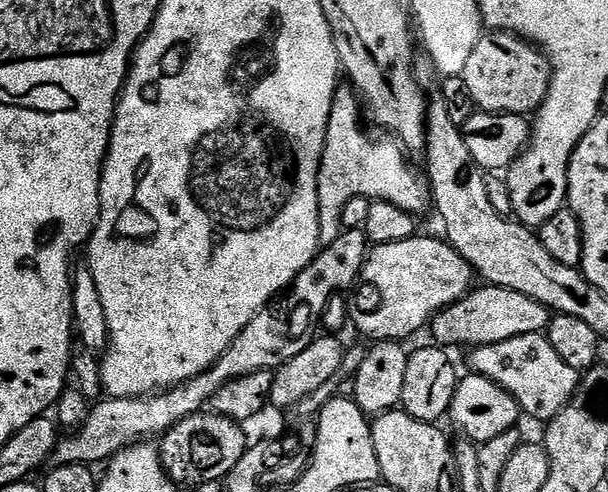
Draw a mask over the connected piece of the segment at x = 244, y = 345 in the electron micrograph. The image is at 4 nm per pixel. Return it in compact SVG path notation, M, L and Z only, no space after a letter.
M342 230L335 241L318 250L317 256L309 262L307 269L298 273L288 289L270 299L264 311L242 329L229 350L220 355L208 371L199 373L194 379L180 383L178 387L164 393L131 399L105 397L94 402L85 425L78 431L62 434L58 438L53 452L49 454L48 466L54 468L76 463L88 465L110 460L124 447L164 436L179 421L196 415L213 400L219 389L223 389L223 385L233 379L260 371L274 372L291 361L291 357L299 357L310 338L308 327L312 325L313 318L316 320L323 315L326 300L340 289L345 289L341 287L352 288L356 284L366 258L367 240L364 230Z

